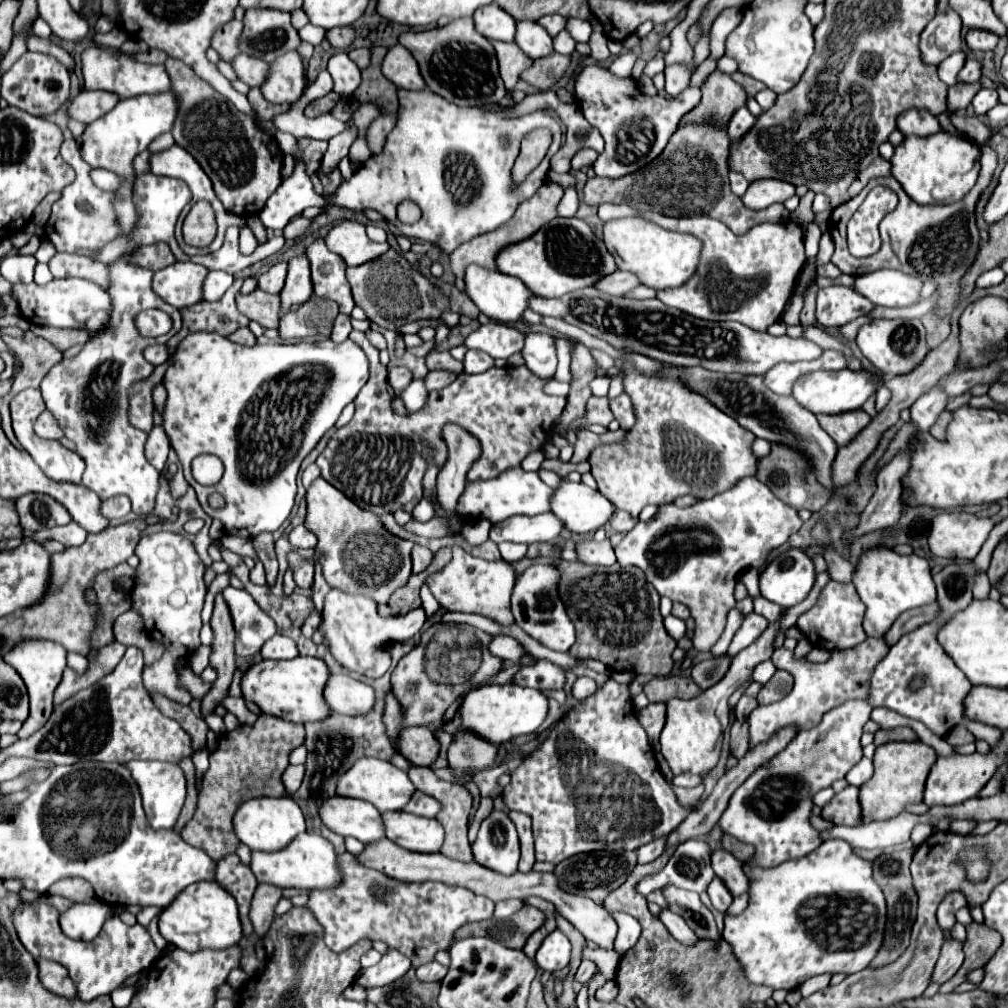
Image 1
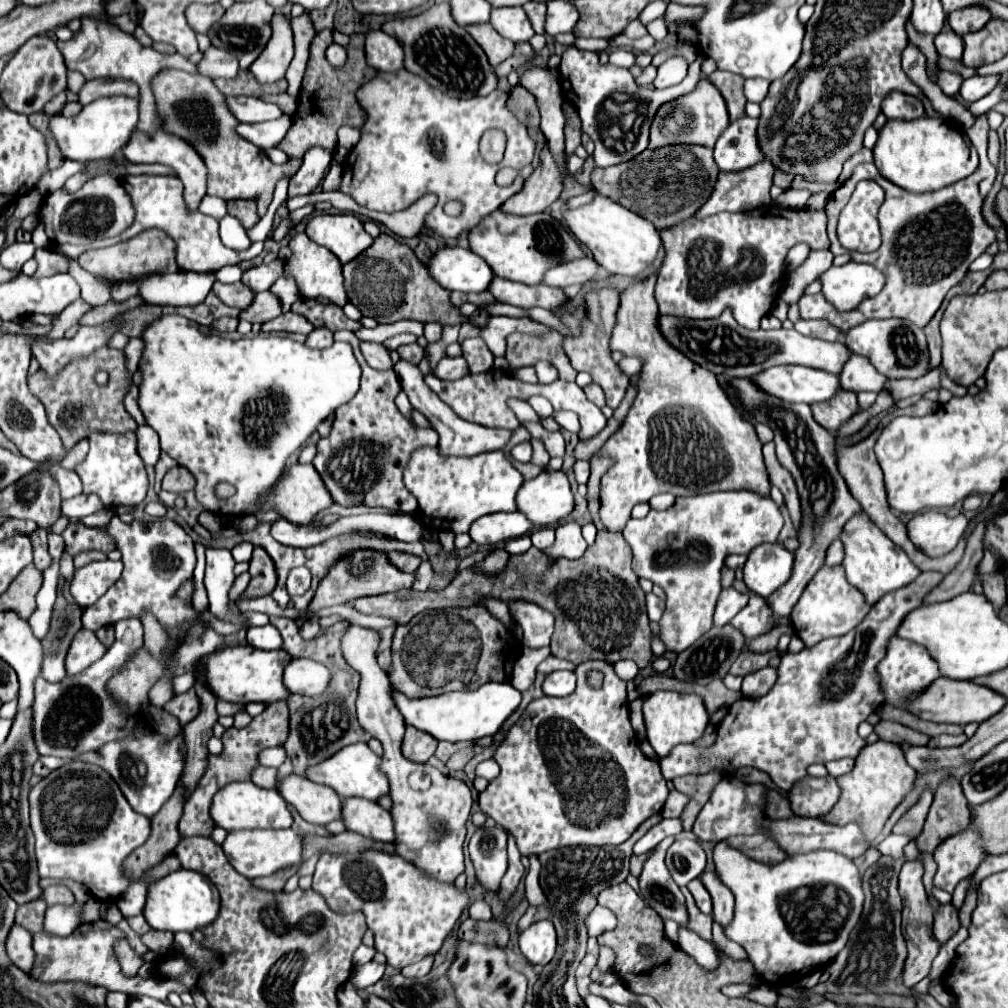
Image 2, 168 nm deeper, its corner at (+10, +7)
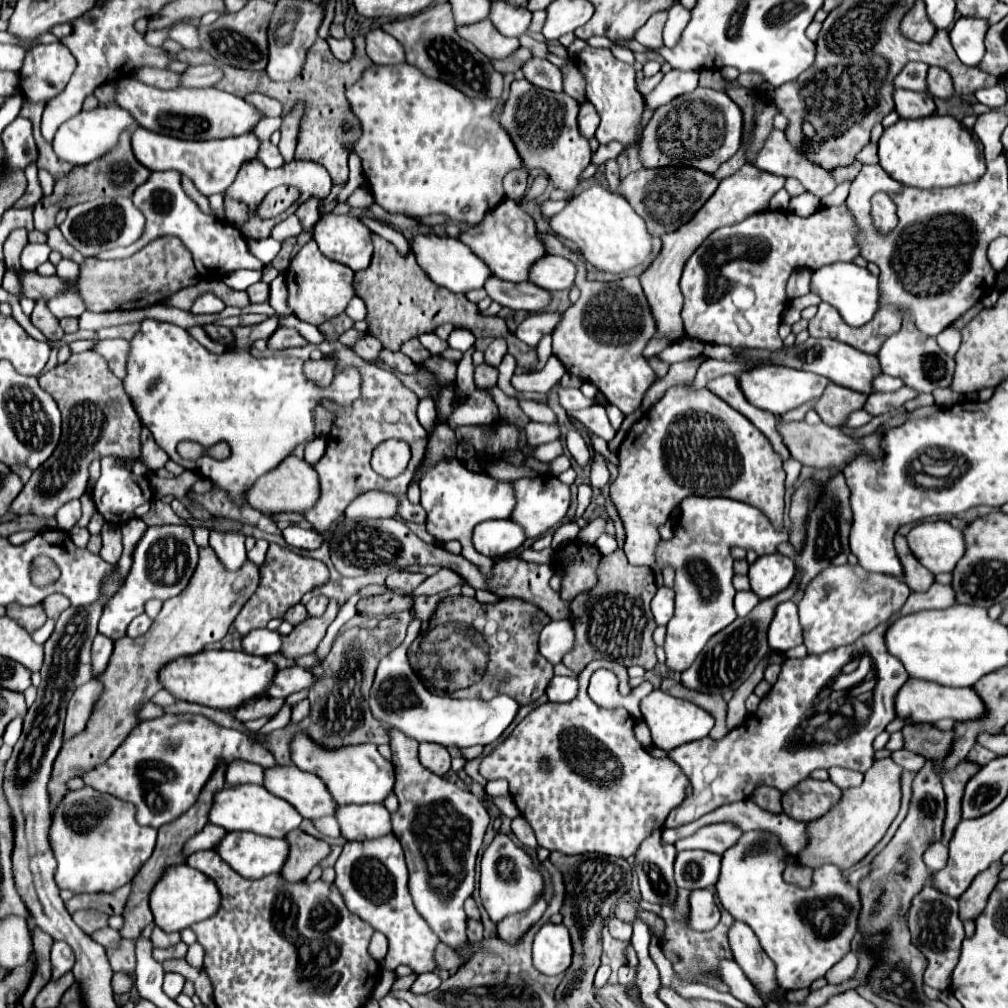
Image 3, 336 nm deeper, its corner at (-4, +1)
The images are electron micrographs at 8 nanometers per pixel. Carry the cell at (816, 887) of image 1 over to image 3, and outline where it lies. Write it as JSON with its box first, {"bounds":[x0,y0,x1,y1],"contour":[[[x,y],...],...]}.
{"bounds":[715,830,861,990],"contour":[[[757,830],[745,832],[741,840],[723,854],[721,874],[715,888],[725,910],[735,920],[747,922],[753,928],[761,948],[775,962],[777,984],[785,990],[797,990],[797,988],[809,988],[817,978],[823,978],[847,952],[851,952],[851,942],[859,930],[861,898],[859,898],[859,888],[851,886],[843,870],[833,864],[815,868],[813,882],[809,888],[799,888],[795,884],[785,882],[781,872],[785,869],[787,856],[779,840],[775,836],[769,836],[769,832],[757,832]]]}

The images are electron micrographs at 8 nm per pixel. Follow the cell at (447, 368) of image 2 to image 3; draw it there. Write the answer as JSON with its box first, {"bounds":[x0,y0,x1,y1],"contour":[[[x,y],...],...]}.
{"bounds":[475,364,497,388],"contour":[[[489,364],[475,366],[475,386],[477,388],[491,388],[497,384],[497,370]]]}

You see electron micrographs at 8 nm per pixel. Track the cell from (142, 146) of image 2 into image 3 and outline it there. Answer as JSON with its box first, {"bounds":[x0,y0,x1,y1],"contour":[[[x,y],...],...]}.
{"bounds":[131,128,261,196],"contour":[[[137,128],[135,134],[131,136],[131,140],[133,140],[133,154],[143,166],[147,166],[151,172],[153,170],[177,170],[177,172],[189,176],[195,182],[197,190],[205,196],[225,192],[225,188],[233,182],[241,164],[255,158],[259,152],[259,146],[261,146],[261,140],[257,138],[255,132],[247,132],[247,134],[231,136],[231,138],[223,138],[223,140],[187,142],[187,140],[149,132],[145,128]]]}

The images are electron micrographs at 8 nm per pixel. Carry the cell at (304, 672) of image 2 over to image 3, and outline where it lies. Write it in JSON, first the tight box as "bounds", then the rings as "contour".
{"bounds":[267,666,317,698],"contour":[[[291,666],[277,672],[277,676],[273,678],[273,684],[267,688],[267,694],[273,698],[287,698],[289,694],[295,694],[299,690],[311,690],[315,682],[317,678],[311,668]]]}

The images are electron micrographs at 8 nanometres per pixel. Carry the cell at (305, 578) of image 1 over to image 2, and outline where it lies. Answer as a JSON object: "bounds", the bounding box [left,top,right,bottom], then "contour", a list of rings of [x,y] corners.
{"bounds":[287,566,311,596],"contour":[[[305,566],[293,568],[291,574],[289,574],[289,580],[287,580],[289,594],[291,596],[301,596],[309,590],[309,586],[311,586],[311,572]]]}

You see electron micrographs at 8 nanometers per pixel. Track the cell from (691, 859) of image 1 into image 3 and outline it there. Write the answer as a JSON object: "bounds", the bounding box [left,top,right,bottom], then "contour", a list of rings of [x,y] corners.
{"bounds":[675,850,721,888],"contour":[[[685,850],[675,860],[675,880],[679,888],[713,888],[719,878],[721,856],[705,850]]]}

